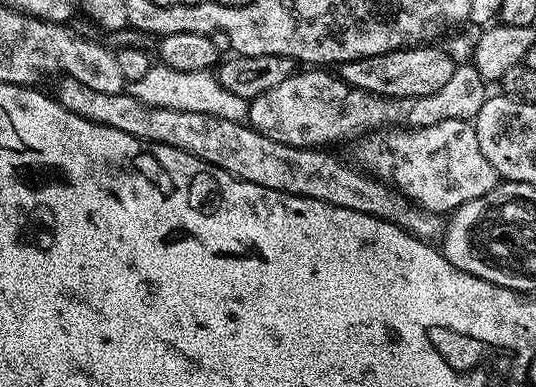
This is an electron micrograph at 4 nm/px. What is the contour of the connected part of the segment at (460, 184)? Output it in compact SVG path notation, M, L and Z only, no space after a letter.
M447 119L431 126L374 129L360 138L361 161L374 177L398 189L427 211L452 214L463 203L487 195L499 183L497 171L479 147L472 120Z

